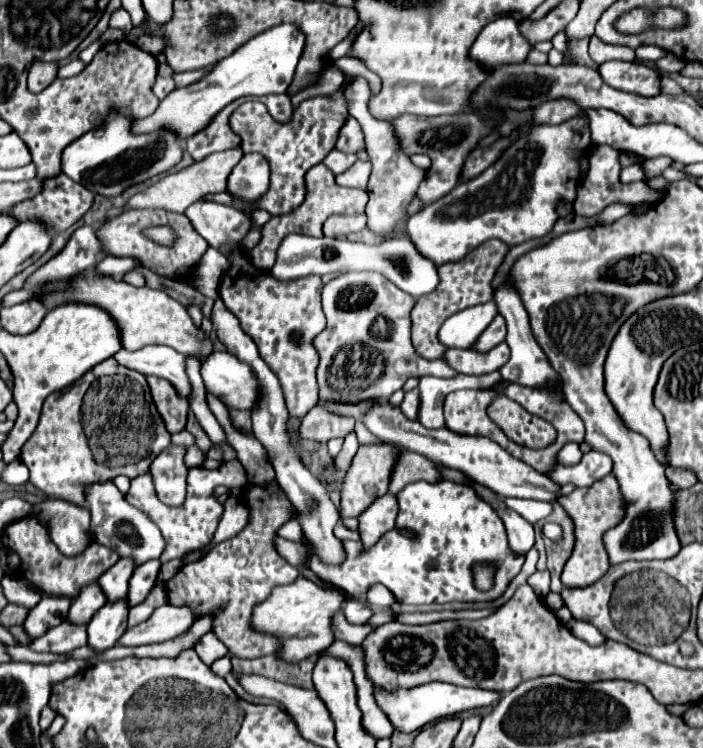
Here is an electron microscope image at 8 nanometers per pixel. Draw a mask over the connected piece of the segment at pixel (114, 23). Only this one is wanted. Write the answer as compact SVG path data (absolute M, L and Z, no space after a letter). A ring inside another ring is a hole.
M118 8L112 16L110 16L110 28L118 28L122 30L124 34L130 34L132 30L132 20L128 16L128 12L124 8Z

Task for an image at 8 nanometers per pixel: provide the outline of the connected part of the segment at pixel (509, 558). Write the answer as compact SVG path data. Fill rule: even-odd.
M450 480L436 484L414 482L404 486L396 498L396 526L414 530L416 540L408 540L400 536L400 532L390 530L369 549L364 549L361 541L343 541L346 562L340 566L322 564L310 550L312 570L354 598L364 598L372 584L384 584L400 604L488 602L506 592L510 580L520 572L524 558L510 554L500 516L490 504L478 498L472 486ZM485 561L493 561L496 566L492 592L478 592L472 584L470 566Z

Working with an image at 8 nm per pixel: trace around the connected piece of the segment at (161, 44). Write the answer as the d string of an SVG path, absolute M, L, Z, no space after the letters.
M142 35L137 40L136 45L144 51L156 56L163 52L166 43L159 38Z

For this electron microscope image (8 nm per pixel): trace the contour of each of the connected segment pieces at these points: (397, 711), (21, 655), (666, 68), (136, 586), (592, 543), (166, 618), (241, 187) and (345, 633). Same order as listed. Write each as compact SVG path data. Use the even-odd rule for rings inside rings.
M430 682L424 686L410 688L410 690L398 690L394 694L388 694L384 690L376 690L374 696L376 696L378 706L384 710L384 714L390 718L394 728L398 728L400 732L416 732L422 726L426 726L428 722L434 722L434 720L440 720L446 716L454 716L458 712L492 708L502 698L500 692L482 690L482 688L462 688L462 686L446 684L446 682Z
M6 646L6 652L12 660L18 660L18 662L56 662L56 660L66 660L68 656L48 656L48 654L36 654L32 652L30 648L24 648L24 646Z
M668 53L663 58L659 59L656 62L657 67L660 72L664 73L673 73L680 72L686 65L686 62L682 62L682 60L678 59L673 54Z
M150 560L150 562L144 562L144 564L140 564L140 566L134 568L134 574L132 574L132 578L130 578L128 598L126 598L130 608L146 600L146 596L148 596L150 590L154 588L158 570L160 570L160 562L158 562L158 560Z
M612 474L594 482L594 486L584 490L574 490L568 496L560 498L560 506L568 512L574 522L574 550L562 570L562 584L568 588L584 588L594 584L608 570L608 554L602 544L602 532L616 526L616 520L622 516L622 496L618 492L616 478Z
M162 604L160 608L156 608L152 612L152 616L134 626L128 628L118 644L122 646L140 646L140 644L154 644L154 642L166 642L172 640L184 632L188 632L188 628L192 626L196 618L192 616L192 612L188 608L176 608L172 604Z
M244 154L240 164L228 176L226 192L236 198L244 200L246 204L254 204L268 192L270 188L270 168L268 162L262 160L260 154Z
M338 610L332 616L332 632L334 632L336 640L348 642L352 646L358 646L358 644L362 644L364 636L368 636L368 632L372 632L372 626L368 626L368 624L360 624L360 626L348 624L344 614L342 614L342 610Z

